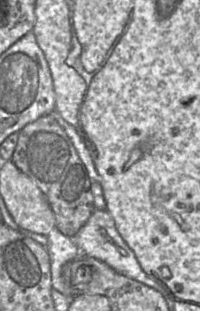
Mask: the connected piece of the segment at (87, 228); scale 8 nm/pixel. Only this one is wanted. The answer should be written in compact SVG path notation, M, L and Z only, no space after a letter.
M94 209L88 221L74 236L74 241L82 254L96 258L114 269L119 274L134 279L163 294L164 288L150 278L141 268L134 252L123 240L107 210Z

